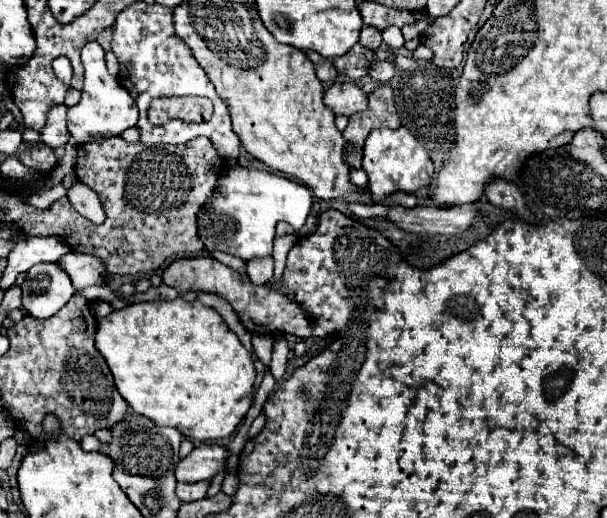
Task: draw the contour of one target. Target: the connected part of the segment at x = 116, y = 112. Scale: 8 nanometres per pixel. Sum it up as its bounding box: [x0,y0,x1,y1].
[69,42,137,144]

